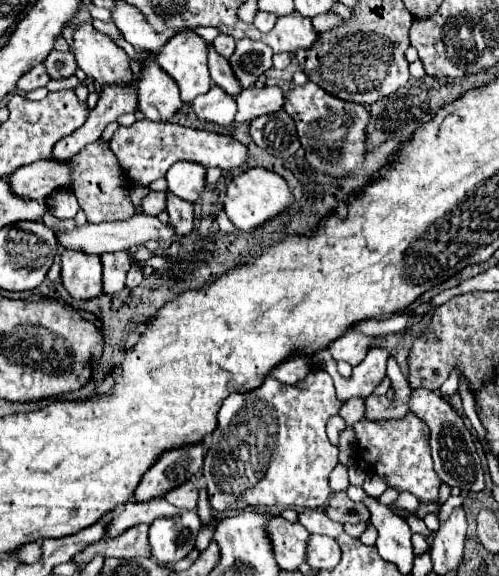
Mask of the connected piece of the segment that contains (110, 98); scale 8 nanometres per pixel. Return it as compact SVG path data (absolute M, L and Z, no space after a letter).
M137 77L129 85L103 85L97 107L91 111L83 127L63 137L51 151L53 161L69 161L79 149L97 141L107 123L117 121L123 113L135 113L137 109Z

